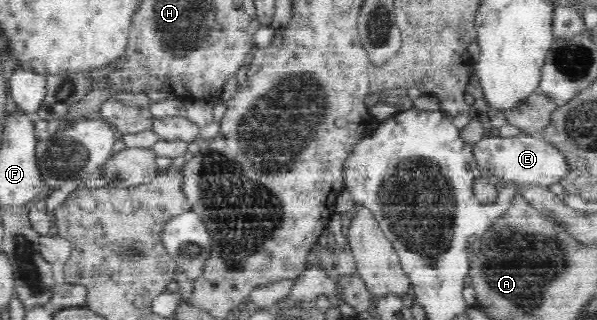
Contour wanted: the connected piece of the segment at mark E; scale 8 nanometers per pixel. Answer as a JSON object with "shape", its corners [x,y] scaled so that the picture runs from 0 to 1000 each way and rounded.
{"shape":[[[874,413],[861,428],[817,422],[792,447],[791,459],[801,519],[806,519],[807,553],[861,575],[868,600],[878,581],[931,588],[936,563],[955,544],[945,484],[906,422],[896,425]]]}

